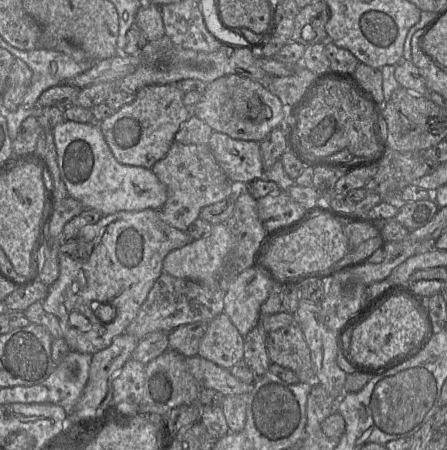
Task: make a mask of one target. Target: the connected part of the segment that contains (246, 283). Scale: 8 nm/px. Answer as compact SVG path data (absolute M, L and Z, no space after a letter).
M252 266L231 282L224 297L223 313L243 337L260 322L260 307L271 287L269 279Z

